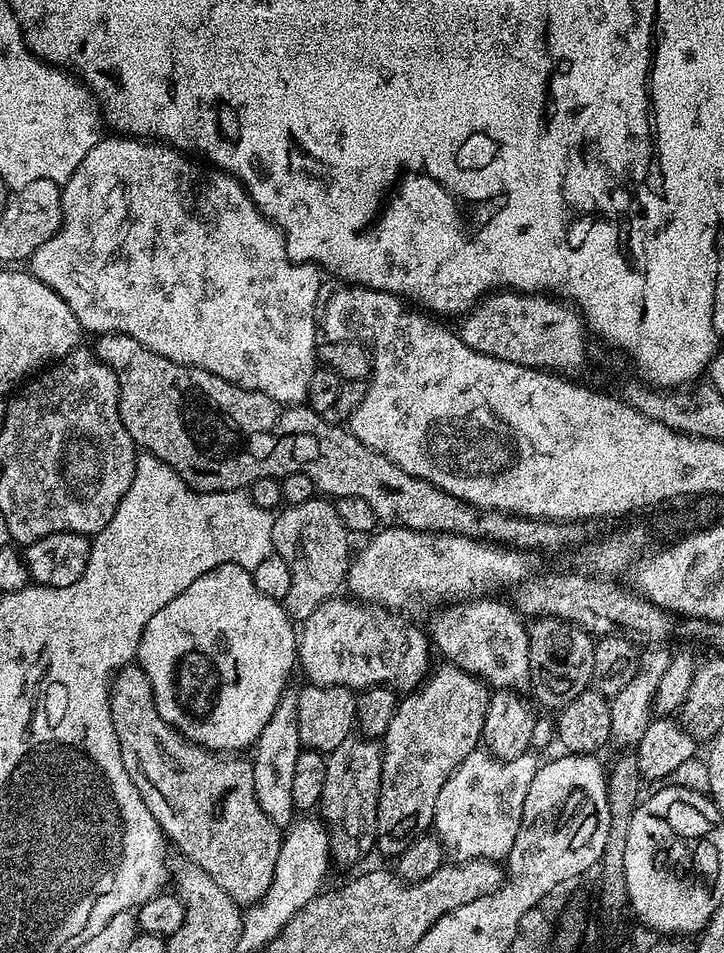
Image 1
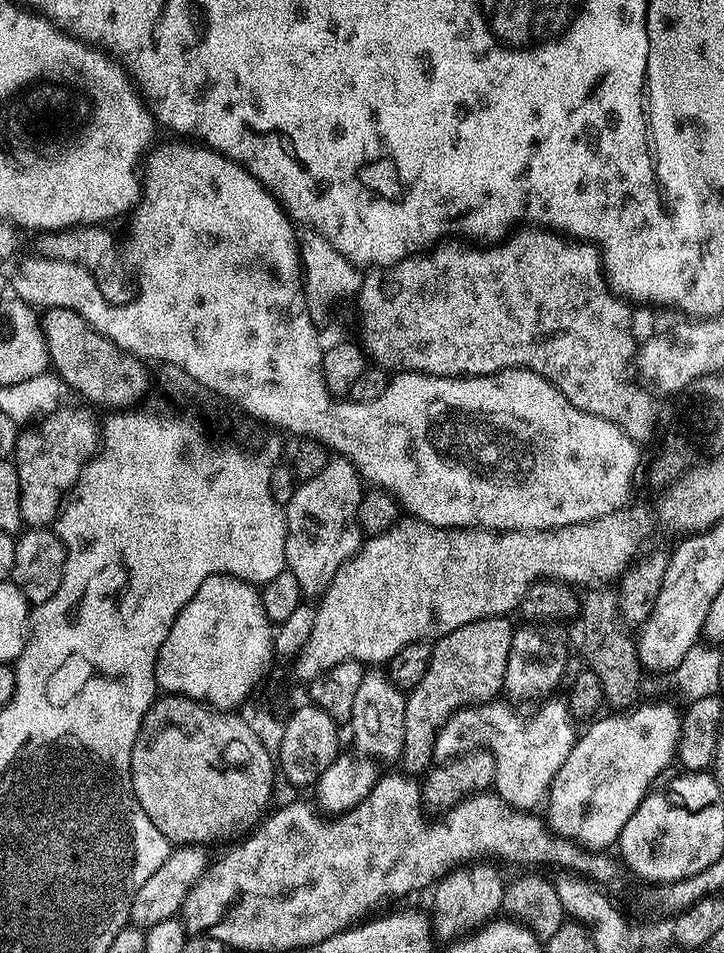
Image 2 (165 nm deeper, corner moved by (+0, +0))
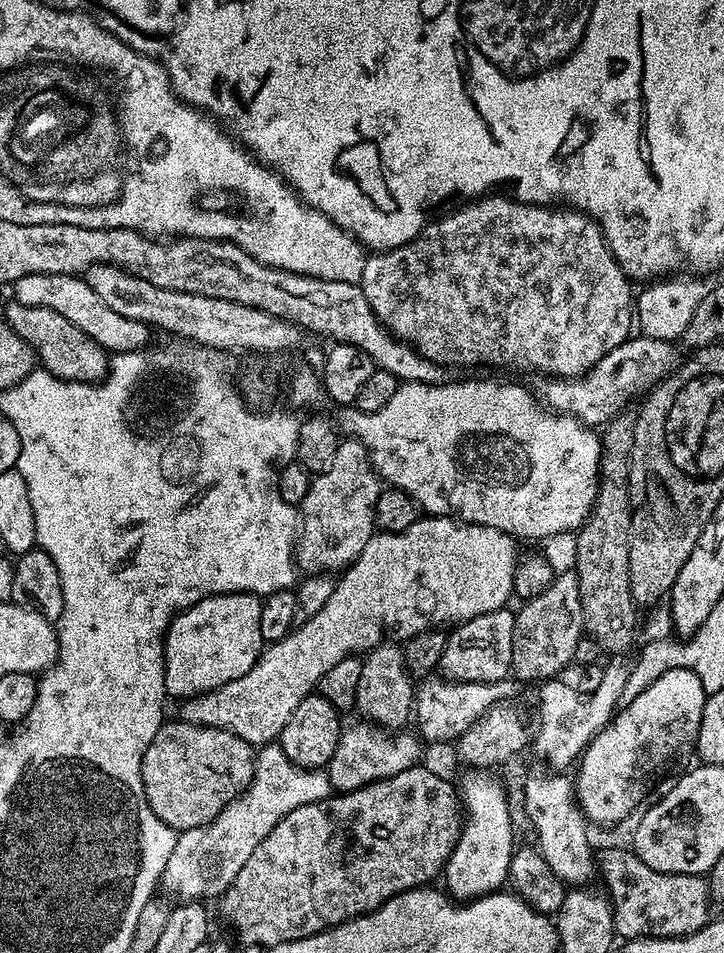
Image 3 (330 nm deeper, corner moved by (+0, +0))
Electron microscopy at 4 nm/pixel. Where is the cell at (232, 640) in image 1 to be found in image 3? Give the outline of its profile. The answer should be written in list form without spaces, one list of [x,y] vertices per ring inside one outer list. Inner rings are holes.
[[[217,592],[205,595],[203,600],[179,612],[164,633],[164,691],[169,697],[202,696],[234,678],[242,678],[260,657],[266,641],[262,638],[261,597],[250,592]]]

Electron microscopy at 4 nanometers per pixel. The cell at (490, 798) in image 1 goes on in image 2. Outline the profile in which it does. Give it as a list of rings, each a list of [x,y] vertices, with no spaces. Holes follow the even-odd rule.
[[[545,699],[529,724],[520,721],[511,703],[489,702],[463,708],[454,713],[436,735],[434,757],[437,761],[447,762],[467,752],[491,752],[496,763],[495,795],[513,810],[536,810],[539,804],[541,807],[545,803],[554,774],[562,770],[562,762],[570,758],[570,750],[578,739],[578,732],[572,729],[574,721],[568,713],[567,703],[556,699]]]

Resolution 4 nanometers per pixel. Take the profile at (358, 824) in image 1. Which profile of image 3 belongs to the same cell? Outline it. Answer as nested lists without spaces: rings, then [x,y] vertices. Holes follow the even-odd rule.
[[[385,642],[369,648],[362,660],[362,678],[358,678],[356,708],[365,721],[389,730],[400,730],[414,712],[414,680],[404,661],[399,643]]]

